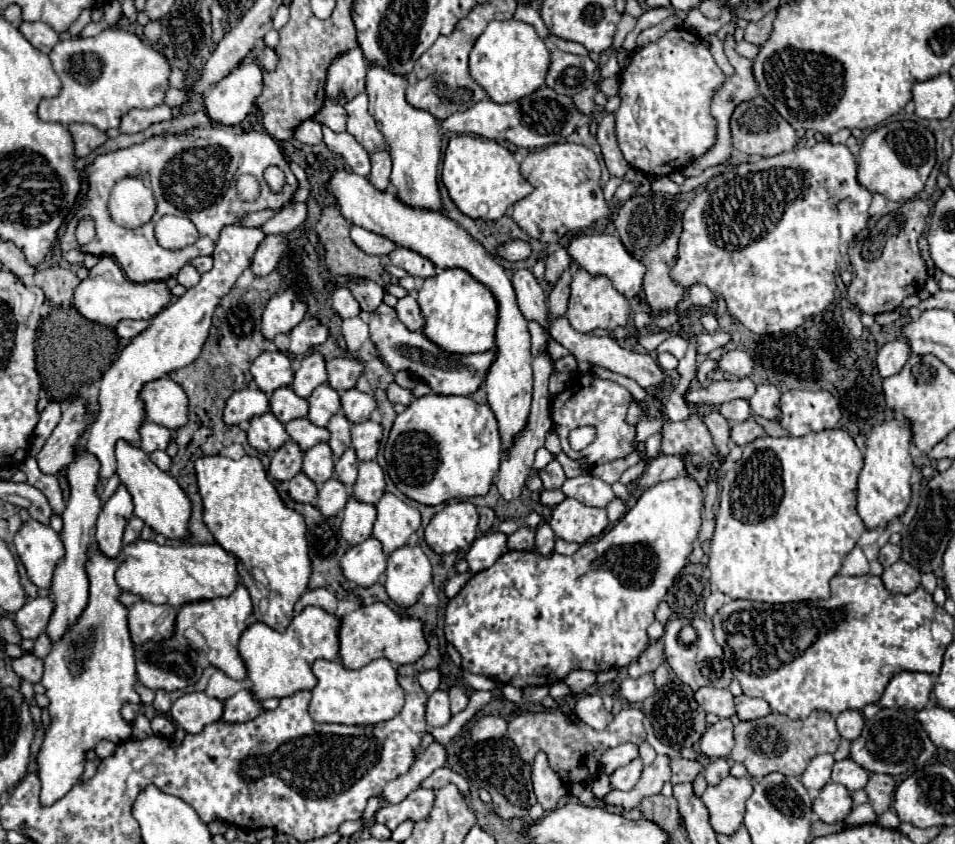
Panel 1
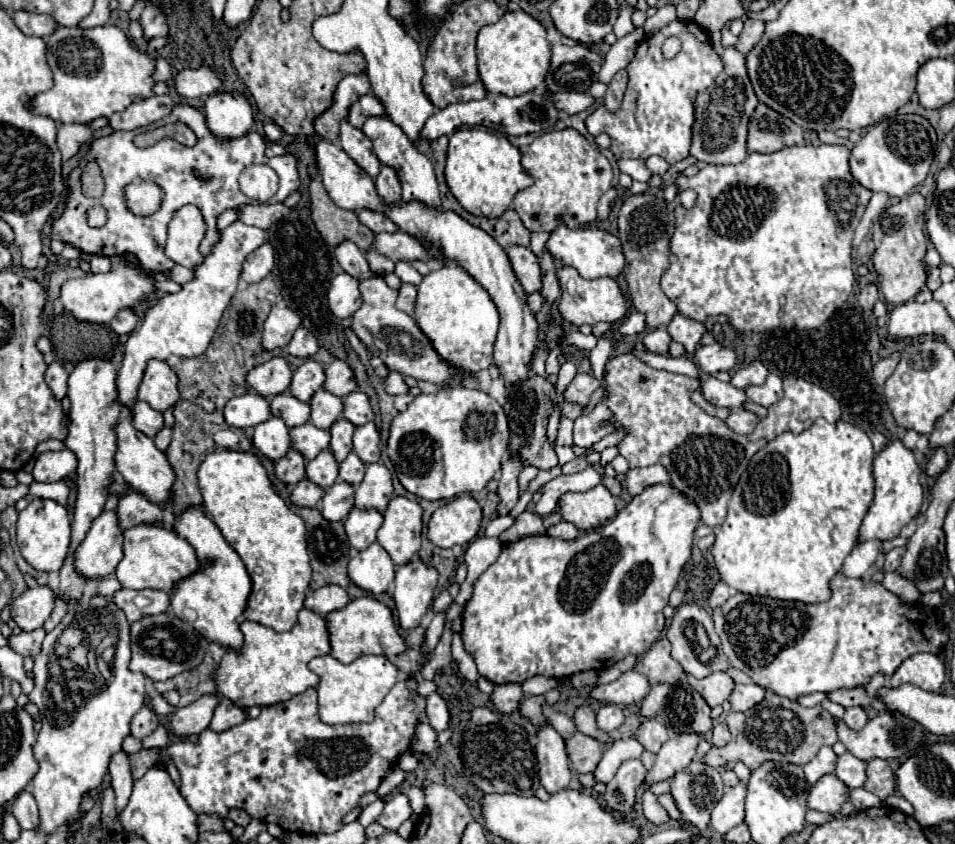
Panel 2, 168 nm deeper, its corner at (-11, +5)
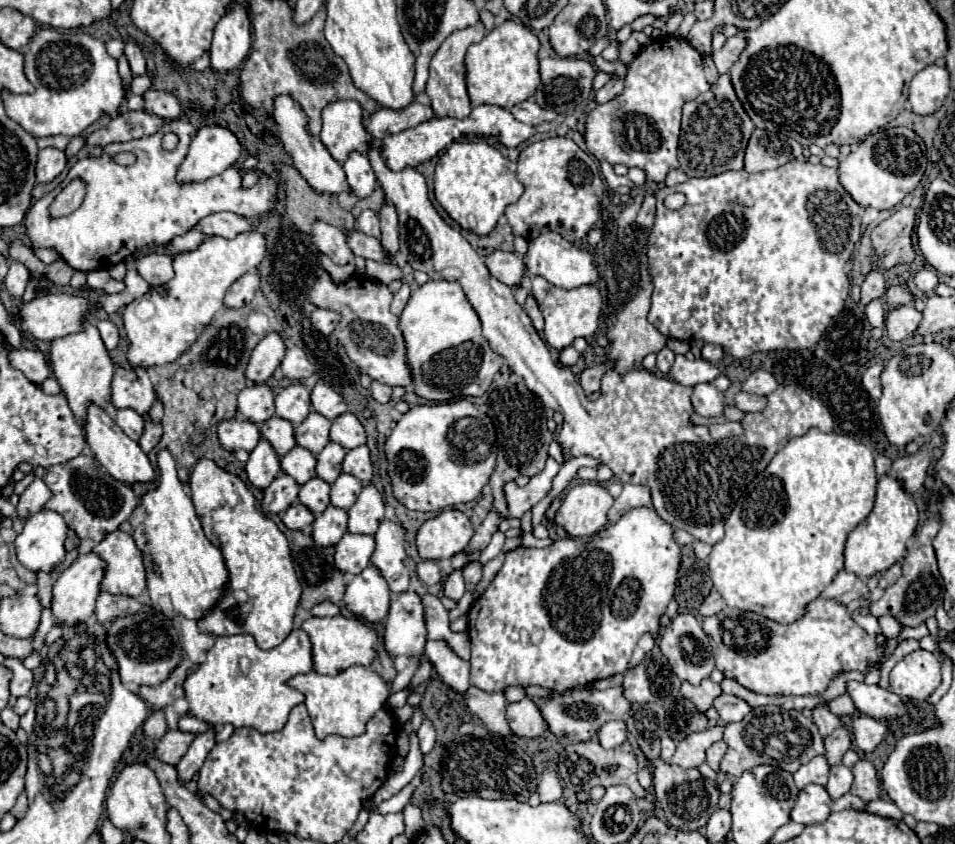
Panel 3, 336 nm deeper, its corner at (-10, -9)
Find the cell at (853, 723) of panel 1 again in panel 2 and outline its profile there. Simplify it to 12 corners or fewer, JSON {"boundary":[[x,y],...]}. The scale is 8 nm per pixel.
{"boundary":[[862,706],[846,708],[844,722],[852,730],[862,730],[868,714]]}

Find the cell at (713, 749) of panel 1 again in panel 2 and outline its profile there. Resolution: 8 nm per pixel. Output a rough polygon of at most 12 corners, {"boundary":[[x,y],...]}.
{"boundary":[[728,724],[714,726],[712,744],[726,746],[732,738]]}

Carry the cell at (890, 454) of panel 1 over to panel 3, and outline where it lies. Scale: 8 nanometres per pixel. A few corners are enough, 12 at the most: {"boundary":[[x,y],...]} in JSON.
{"boundary":[[891,476],[847,536],[845,572],[869,578],[903,558],[917,506]]}

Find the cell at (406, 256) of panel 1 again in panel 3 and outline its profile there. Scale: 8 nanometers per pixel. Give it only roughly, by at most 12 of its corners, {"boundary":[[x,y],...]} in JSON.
{"boundary":[[359,230],[345,232],[355,256],[389,262],[379,240]]}

